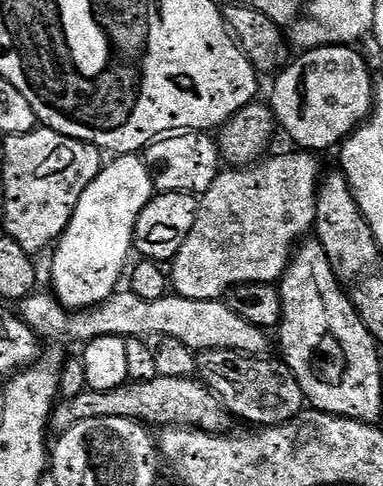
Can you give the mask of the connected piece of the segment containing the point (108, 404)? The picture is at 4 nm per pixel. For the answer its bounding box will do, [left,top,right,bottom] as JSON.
[50,377,234,435]

